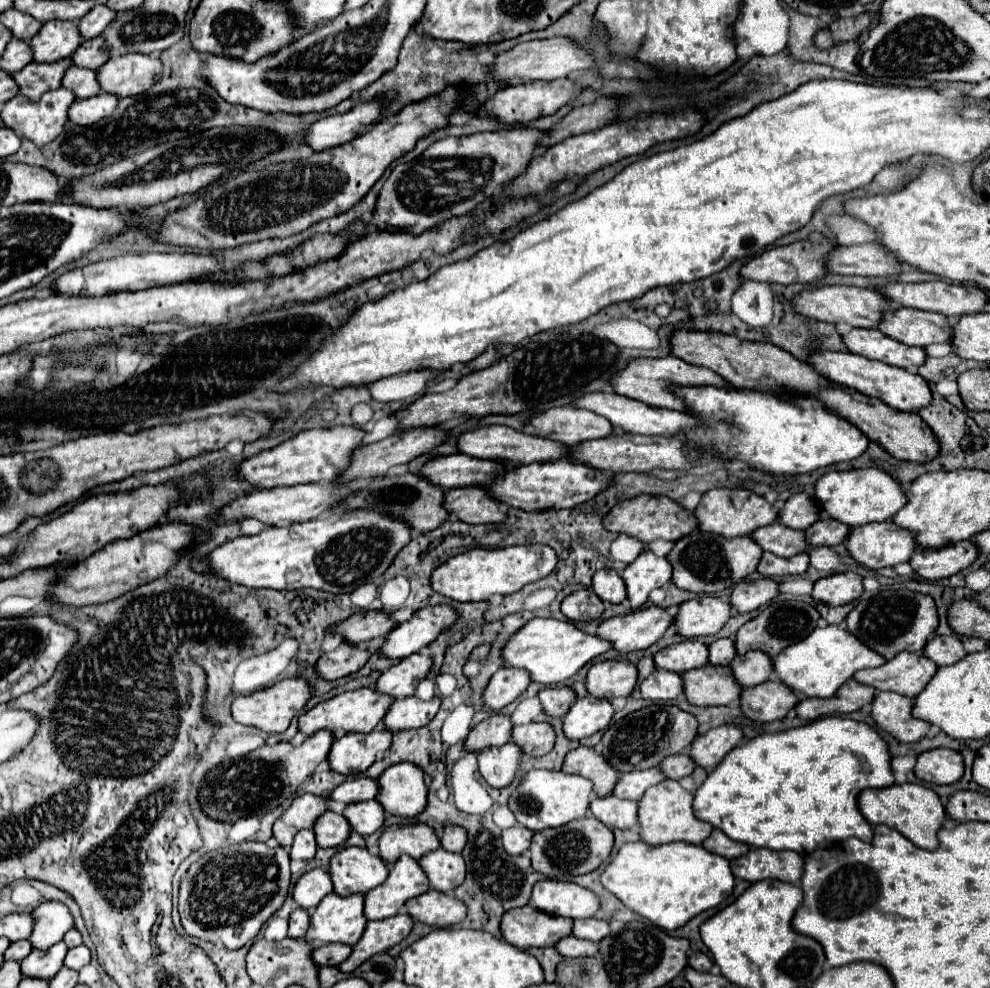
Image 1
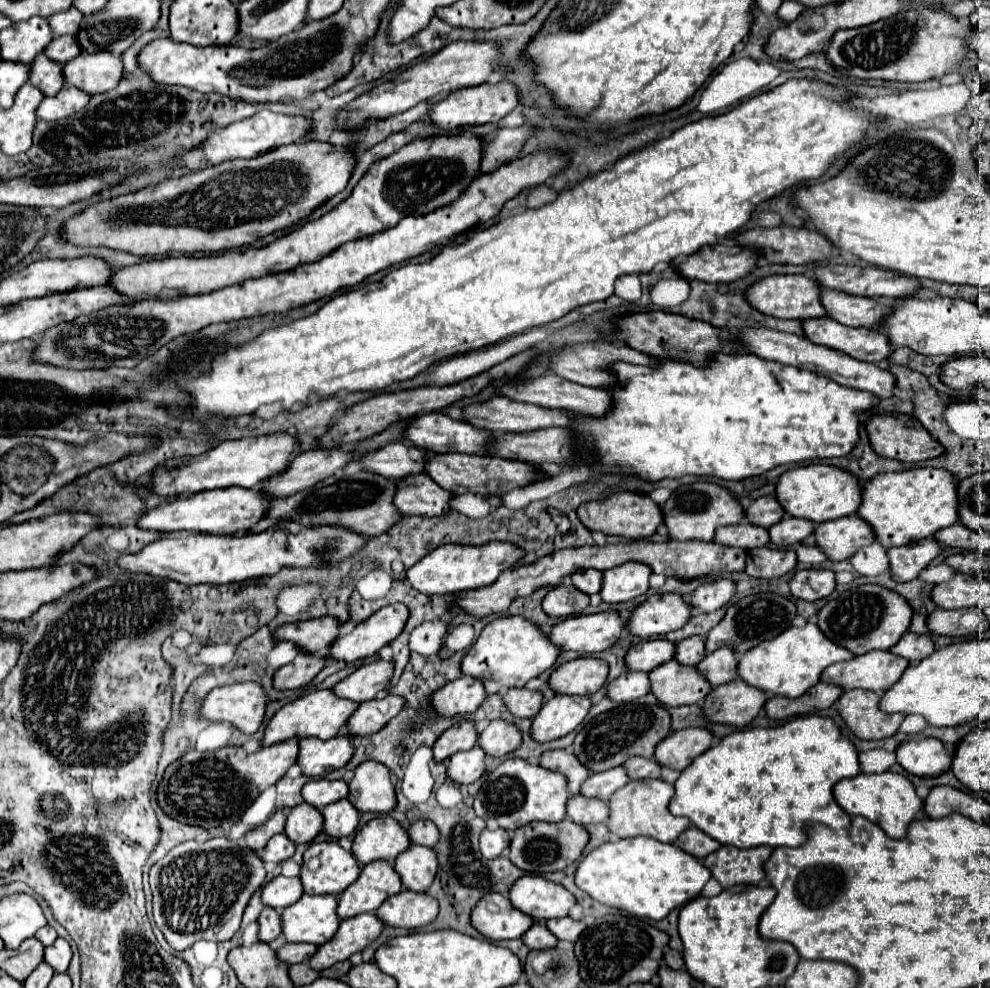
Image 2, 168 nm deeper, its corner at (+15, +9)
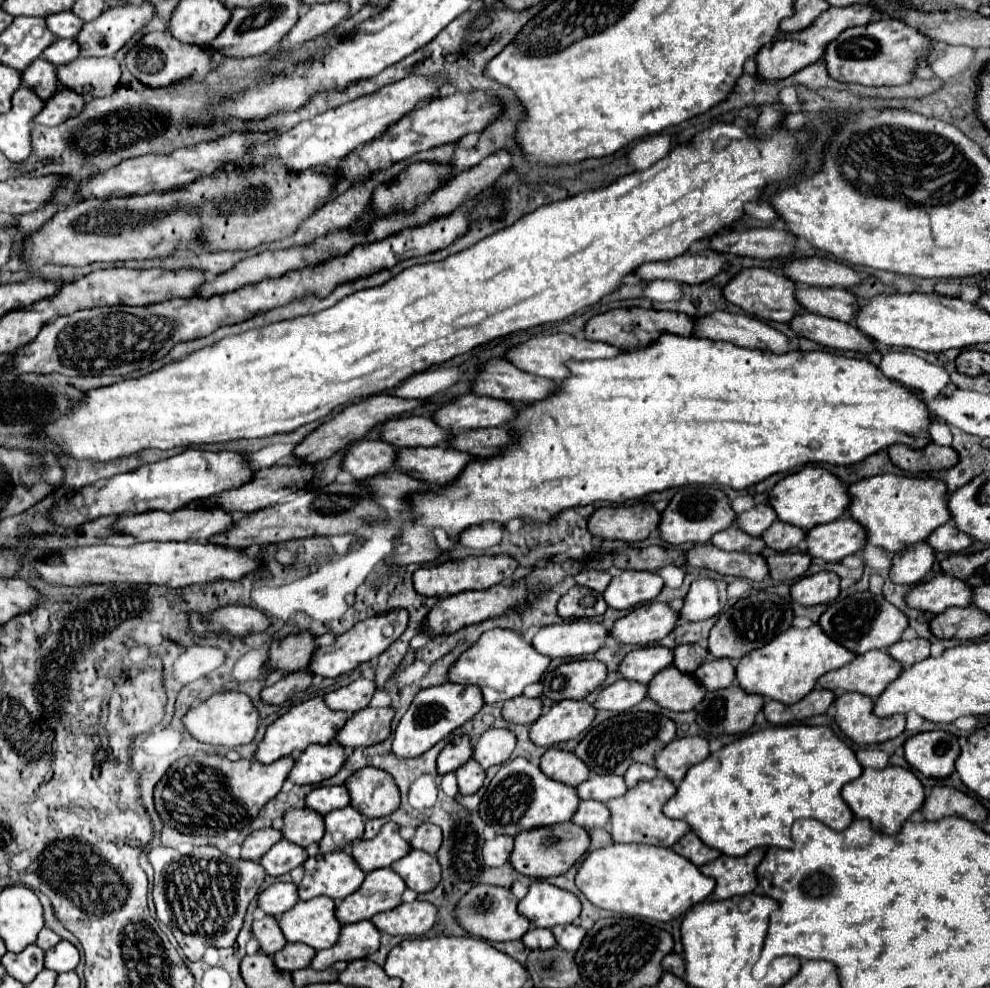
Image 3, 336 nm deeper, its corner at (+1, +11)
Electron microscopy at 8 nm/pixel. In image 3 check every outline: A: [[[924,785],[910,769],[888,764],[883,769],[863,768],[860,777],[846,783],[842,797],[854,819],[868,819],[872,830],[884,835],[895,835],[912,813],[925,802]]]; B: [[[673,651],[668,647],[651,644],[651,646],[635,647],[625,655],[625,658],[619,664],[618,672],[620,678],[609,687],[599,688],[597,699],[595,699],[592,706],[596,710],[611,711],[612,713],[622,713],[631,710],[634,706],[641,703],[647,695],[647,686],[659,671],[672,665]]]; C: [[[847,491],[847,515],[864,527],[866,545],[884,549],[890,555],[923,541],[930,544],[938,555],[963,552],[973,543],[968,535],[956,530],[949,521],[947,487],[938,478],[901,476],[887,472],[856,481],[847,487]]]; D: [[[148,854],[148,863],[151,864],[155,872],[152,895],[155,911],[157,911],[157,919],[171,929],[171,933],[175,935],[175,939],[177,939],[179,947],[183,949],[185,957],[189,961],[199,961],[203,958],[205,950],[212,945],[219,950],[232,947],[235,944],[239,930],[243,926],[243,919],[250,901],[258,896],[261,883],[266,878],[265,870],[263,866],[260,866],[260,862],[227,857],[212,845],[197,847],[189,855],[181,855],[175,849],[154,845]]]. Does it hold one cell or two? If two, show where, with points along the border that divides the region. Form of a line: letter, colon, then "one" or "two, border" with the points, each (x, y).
A: one
B: two, border (620, 678), (640, 682), (645, 685)
C: two, border (949, 521), (935, 528), (926, 537), (926, 540)
D: one

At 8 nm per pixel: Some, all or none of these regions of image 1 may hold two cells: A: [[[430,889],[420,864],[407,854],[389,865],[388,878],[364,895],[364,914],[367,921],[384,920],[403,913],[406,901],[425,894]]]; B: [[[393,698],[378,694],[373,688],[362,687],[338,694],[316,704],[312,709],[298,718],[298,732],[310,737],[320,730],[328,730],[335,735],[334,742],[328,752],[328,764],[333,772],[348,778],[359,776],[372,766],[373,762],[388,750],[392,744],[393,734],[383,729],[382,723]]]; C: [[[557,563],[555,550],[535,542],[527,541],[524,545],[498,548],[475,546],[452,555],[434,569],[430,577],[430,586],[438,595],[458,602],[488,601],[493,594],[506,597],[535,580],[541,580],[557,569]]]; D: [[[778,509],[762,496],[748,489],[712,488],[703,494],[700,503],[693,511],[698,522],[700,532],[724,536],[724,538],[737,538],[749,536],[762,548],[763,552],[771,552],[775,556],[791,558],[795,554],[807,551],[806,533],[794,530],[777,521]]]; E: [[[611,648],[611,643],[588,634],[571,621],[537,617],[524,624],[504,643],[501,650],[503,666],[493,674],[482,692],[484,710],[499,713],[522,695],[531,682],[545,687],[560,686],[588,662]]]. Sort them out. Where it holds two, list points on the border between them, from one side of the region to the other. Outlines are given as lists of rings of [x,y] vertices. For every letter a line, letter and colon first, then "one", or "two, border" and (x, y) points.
A: one
B: two, border (381, 727), (374, 728), (366, 733), (348, 732), (336, 736)
C: one
D: two, border (777, 521), (761, 525), (748, 534)
E: two, border (502, 666), (523, 668), (531, 681)

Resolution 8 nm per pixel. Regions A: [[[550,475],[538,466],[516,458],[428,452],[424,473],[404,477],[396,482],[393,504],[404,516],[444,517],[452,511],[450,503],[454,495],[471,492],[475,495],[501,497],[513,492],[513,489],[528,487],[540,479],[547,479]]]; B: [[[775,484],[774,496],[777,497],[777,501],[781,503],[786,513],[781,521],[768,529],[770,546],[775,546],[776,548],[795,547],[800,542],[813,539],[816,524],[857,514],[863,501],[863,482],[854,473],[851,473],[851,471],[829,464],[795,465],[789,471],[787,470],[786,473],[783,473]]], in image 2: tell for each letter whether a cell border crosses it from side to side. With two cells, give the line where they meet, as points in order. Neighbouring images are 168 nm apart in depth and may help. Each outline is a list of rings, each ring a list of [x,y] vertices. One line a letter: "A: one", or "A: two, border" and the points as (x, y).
A: two, border (425, 472), (438, 484), (454, 494)
B: two, border (786, 515), (808, 518), (815, 524)

